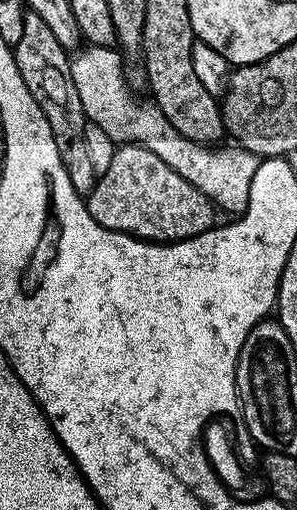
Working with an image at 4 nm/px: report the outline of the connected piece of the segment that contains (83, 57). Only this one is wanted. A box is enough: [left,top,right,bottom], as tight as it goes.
[70,45,260,216]

